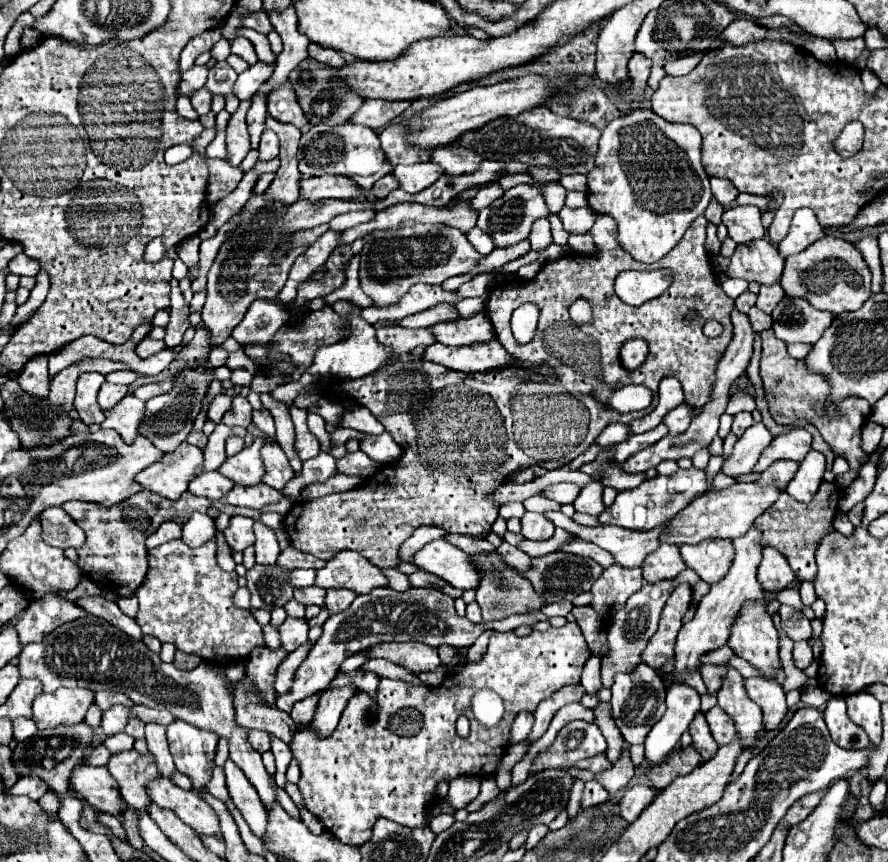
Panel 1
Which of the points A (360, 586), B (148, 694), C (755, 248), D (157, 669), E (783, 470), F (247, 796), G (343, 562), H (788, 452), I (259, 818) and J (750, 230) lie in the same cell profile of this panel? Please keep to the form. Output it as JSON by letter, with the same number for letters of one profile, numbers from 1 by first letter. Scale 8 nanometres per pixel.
{"A":1,"B":2,"C":3,"D":2,"E":4,"F":5,"G":1,"H":6,"I":5,"J":7}

